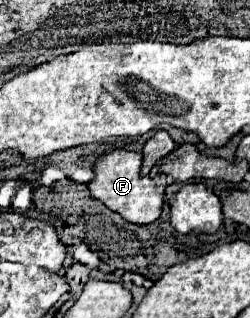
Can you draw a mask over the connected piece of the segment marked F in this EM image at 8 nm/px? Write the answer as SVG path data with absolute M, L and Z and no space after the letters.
M112 150L96 160L94 178L90 180L88 190L92 198L100 200L106 208L118 212L124 220L132 224L150 224L162 214L166 184L162 178L152 180L152 186L146 184L144 176L140 174L140 166L142 166L142 156L138 152Z

